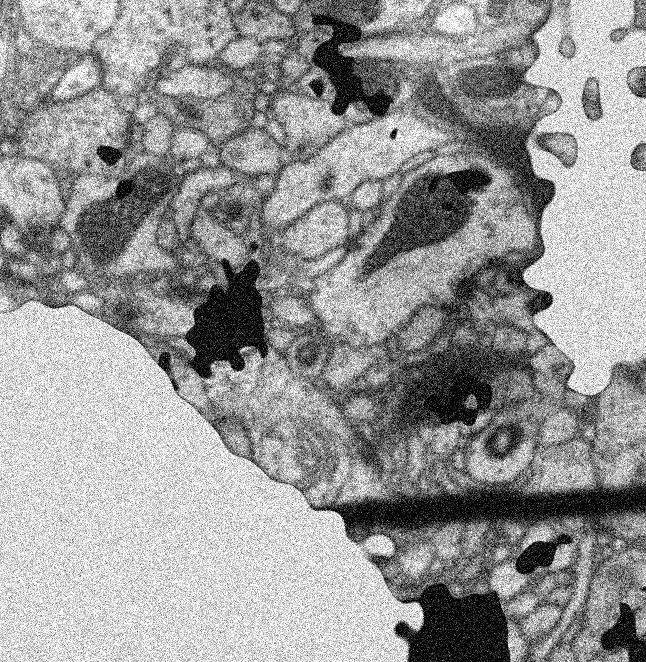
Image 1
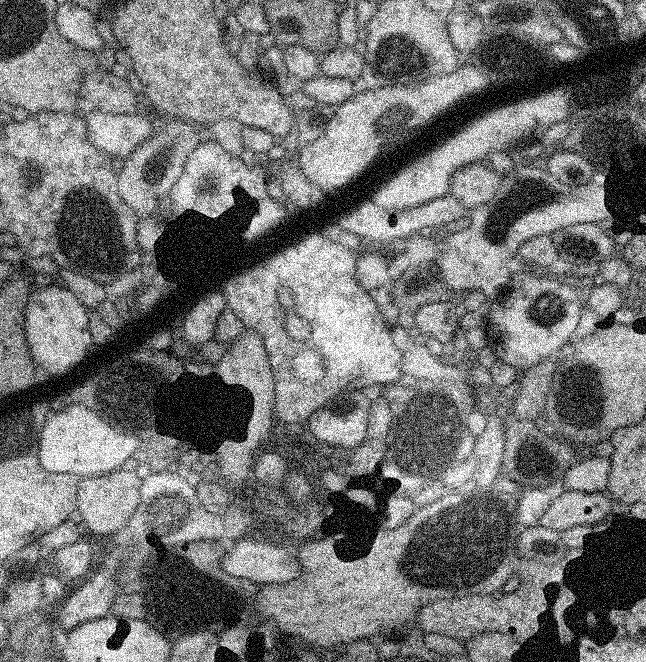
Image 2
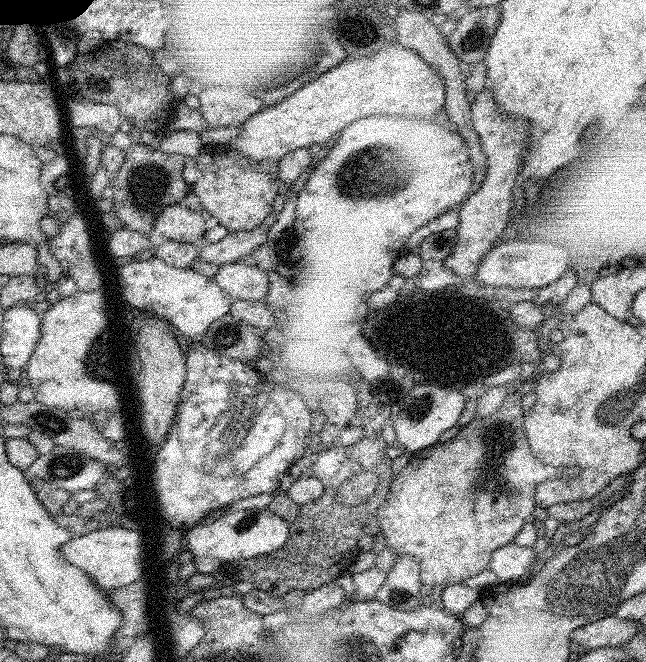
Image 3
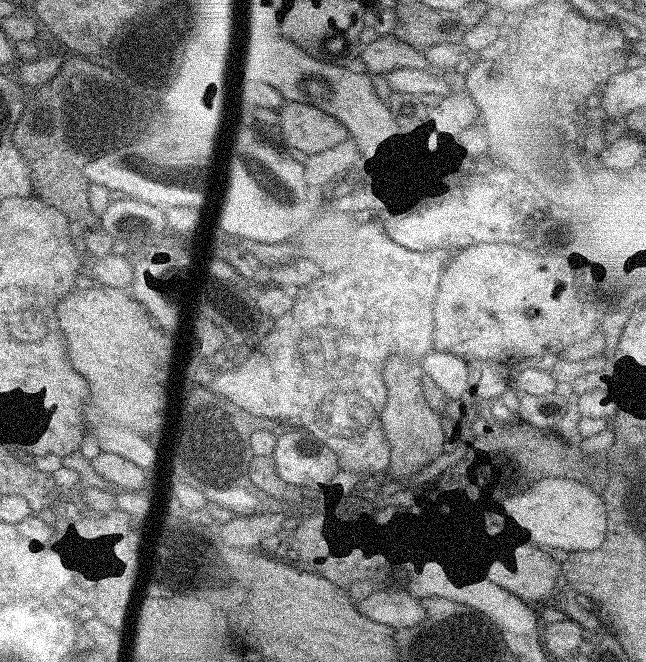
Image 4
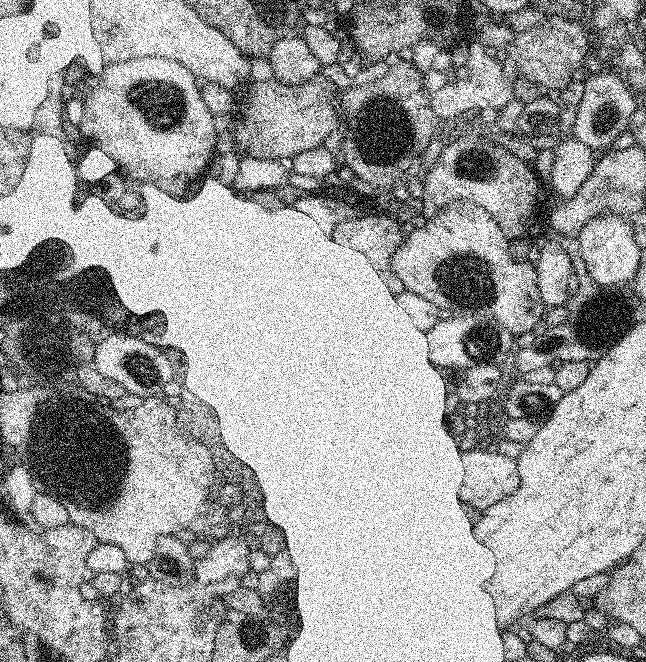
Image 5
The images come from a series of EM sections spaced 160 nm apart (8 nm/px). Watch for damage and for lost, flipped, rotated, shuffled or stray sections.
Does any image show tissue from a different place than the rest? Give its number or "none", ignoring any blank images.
none

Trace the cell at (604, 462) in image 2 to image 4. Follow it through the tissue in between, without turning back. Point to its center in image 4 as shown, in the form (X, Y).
(113, 441)

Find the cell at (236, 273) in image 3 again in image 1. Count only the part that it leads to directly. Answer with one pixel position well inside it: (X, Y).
(295, 312)

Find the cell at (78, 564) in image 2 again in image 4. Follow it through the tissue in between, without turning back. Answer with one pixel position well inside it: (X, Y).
(562, 638)

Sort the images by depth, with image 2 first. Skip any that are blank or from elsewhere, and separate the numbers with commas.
2, 4, 1, 3, 5

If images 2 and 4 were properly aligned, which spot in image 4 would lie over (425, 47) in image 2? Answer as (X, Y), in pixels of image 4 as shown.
(300, 27)

